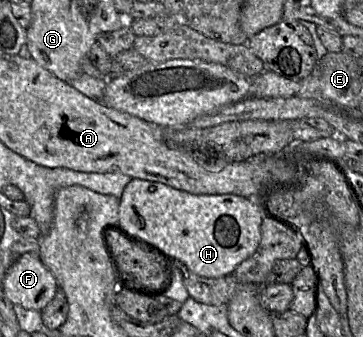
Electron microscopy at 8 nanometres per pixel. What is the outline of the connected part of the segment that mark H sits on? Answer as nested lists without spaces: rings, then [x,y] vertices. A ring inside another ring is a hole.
[[[132,178],[119,198],[118,222],[133,235],[165,252],[175,262],[181,262],[191,272],[215,278],[231,274],[257,249],[261,238],[260,225],[263,214],[266,214],[261,208],[262,201],[234,194],[196,195],[161,182]]]

